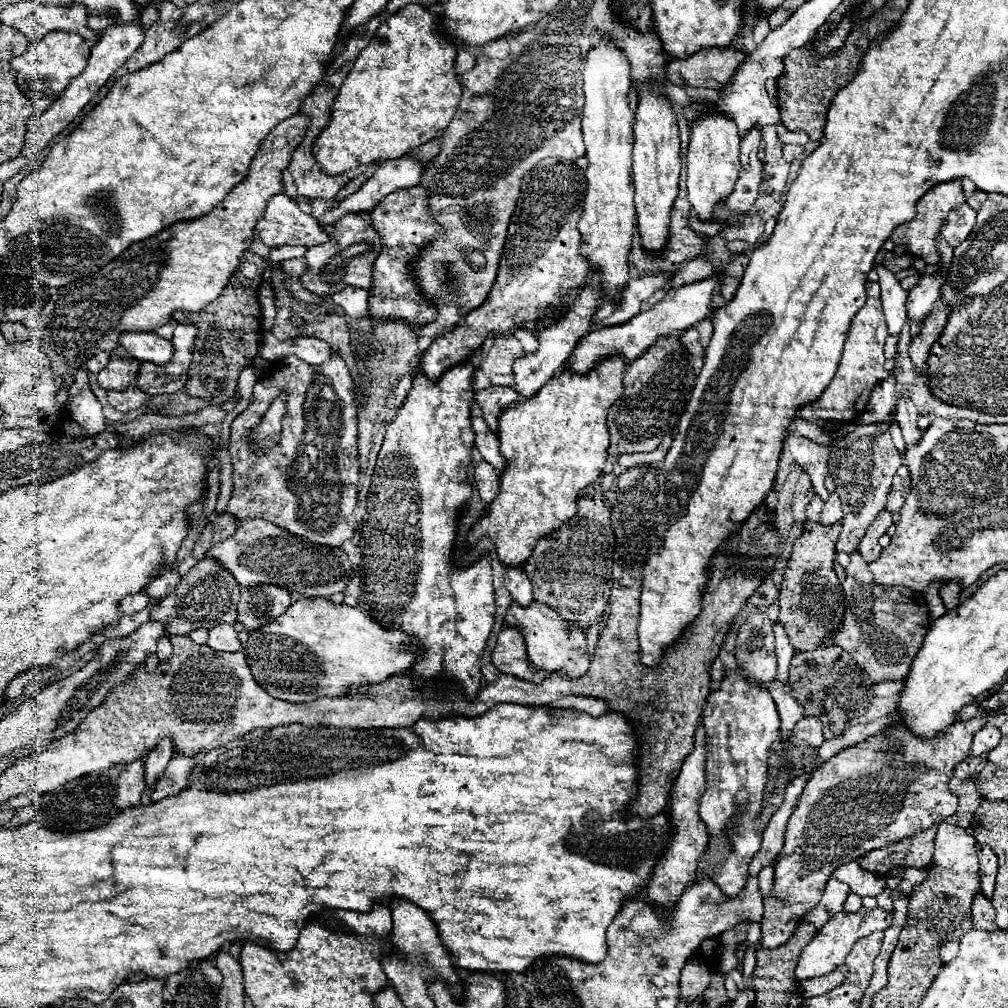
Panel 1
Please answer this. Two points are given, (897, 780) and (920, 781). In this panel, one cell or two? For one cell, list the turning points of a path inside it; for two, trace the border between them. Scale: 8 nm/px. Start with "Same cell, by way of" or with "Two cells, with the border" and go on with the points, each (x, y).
Same cell, by way of (920, 780)

